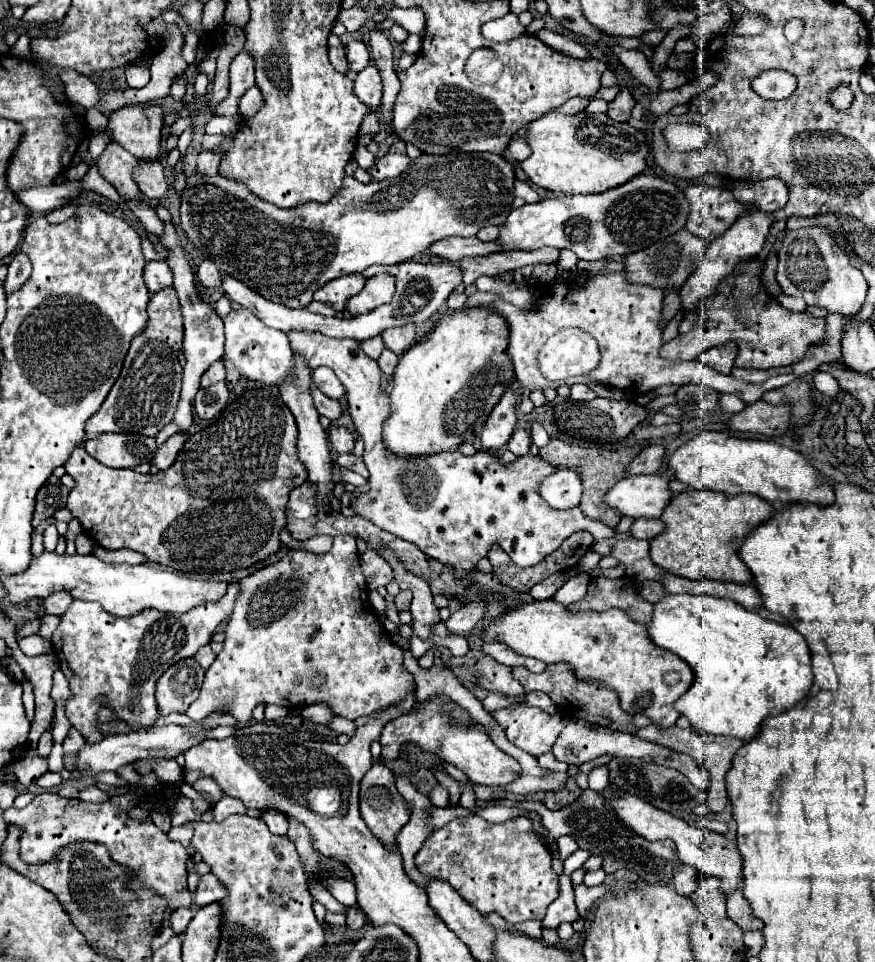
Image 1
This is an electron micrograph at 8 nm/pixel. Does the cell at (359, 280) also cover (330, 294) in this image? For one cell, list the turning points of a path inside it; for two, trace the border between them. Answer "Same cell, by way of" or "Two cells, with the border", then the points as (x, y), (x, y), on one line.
Same cell, by way of (345, 281), (330, 292)

